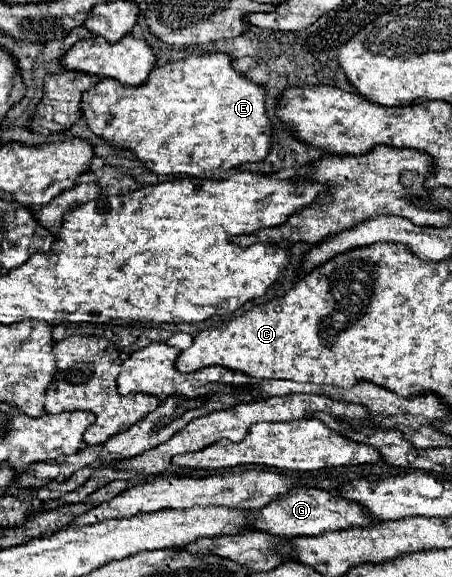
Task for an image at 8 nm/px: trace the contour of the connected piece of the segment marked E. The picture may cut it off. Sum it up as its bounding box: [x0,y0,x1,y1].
[81,54,271,178]

